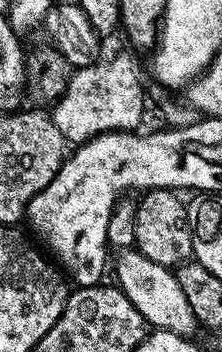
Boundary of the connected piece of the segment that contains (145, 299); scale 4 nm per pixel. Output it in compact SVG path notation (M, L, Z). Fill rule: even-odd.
M126 248L121 251L118 258L118 279L116 285L125 292L128 300L144 316L144 320L155 331L167 330L168 332L190 336L194 329L199 329L200 323L192 312L192 304L184 296L184 288L180 288L177 273L169 266L156 264L148 260L137 248Z

